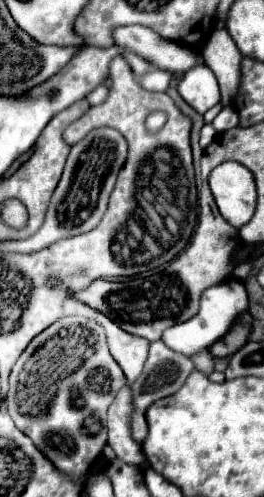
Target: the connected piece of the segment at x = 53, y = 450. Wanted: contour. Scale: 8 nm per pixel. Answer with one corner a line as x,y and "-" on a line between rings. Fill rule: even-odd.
100,328
94,330
98,346
94,354
76,370
76,374
68,374
64,382
60,382
52,406
48,406
48,414
44,418
36,418
34,432
30,434
32,442
44,452
44,456
62,472
72,478
82,478
88,468
102,454
102,446
106,442
106,410
114,400
114,394
126,384
122,368
112,358
106,336
-
44,430
44,434
40,434

